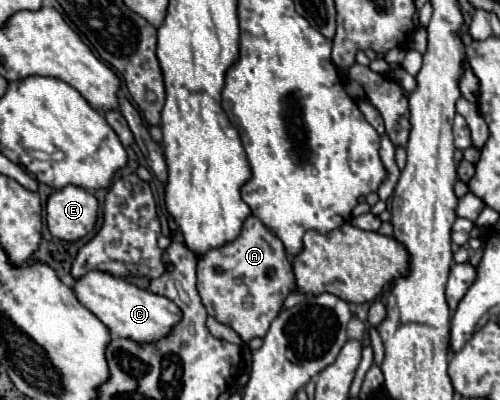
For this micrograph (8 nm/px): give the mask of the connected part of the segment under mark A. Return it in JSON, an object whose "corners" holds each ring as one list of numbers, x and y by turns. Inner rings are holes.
{"corners":[[250,215,242,227,242,233,232,243,208,251,198,259,198,295,208,315,212,315,222,325,232,327,244,343,254,337,264,337,270,323,282,311,282,303,288,293,296,291,296,281,292,273,292,261,286,255,282,241,268,231,262,221],[244,297,254,297,254,307,246,309,242,305]]}

